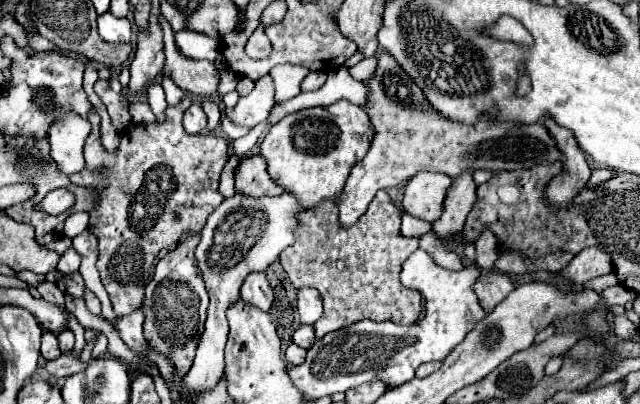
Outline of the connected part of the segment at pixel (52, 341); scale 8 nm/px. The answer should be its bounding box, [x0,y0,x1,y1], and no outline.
[42,332,60,360]

